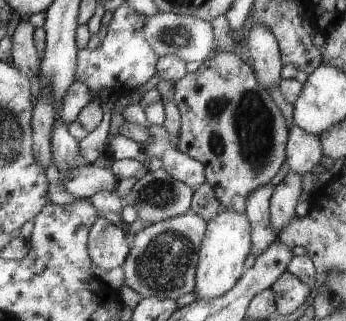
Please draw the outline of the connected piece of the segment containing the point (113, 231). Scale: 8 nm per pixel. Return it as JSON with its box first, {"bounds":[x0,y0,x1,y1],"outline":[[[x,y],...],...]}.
{"bounds":[88,217,131,271],"outline":[[[98,217],[90,228],[88,253],[96,267],[109,271],[122,266],[130,251],[131,241],[124,230],[106,218]]]}

